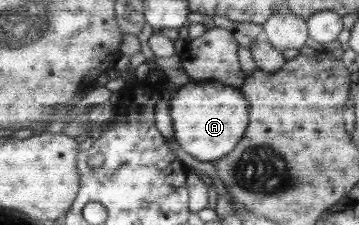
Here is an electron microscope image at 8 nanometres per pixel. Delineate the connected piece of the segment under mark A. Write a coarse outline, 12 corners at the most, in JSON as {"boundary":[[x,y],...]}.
{"boundary":[[217,80],[173,91],[175,139],[200,162],[229,155],[249,102]]}

